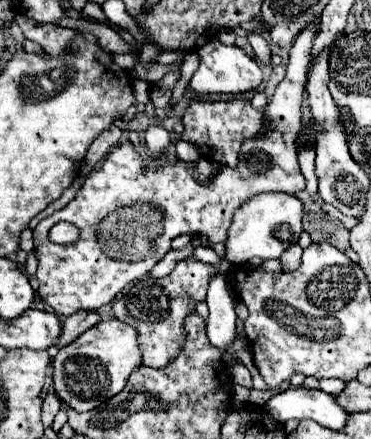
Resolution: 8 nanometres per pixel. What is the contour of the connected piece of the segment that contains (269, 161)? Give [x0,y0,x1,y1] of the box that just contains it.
[33,17,319,317]

